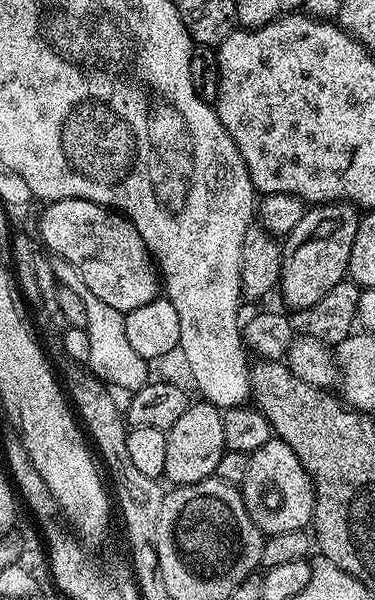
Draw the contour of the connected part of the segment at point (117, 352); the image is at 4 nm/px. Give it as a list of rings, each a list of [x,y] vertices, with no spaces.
[[[59,257],[51,261],[53,262],[52,271],[57,279],[55,282],[61,287],[70,289],[70,293],[78,296],[82,301],[82,306],[86,308],[86,325],[83,328],[90,337],[90,357],[86,364],[88,370],[97,375],[105,385],[111,385],[113,388],[121,387],[125,393],[131,393],[143,387],[150,379],[148,375],[150,363],[149,360],[138,357],[137,351],[130,346],[130,340],[126,338],[125,312],[114,309],[106,305],[106,301],[94,297],[94,293],[86,289],[86,281],[82,281],[78,269],[74,269],[70,261]]]

